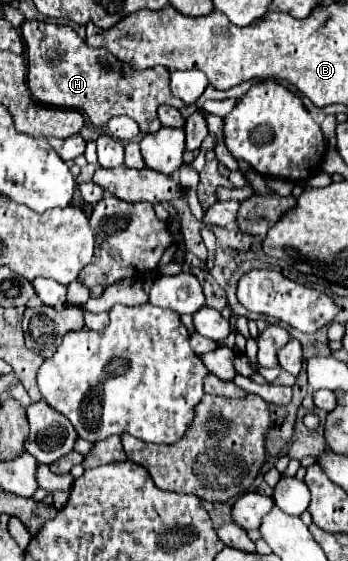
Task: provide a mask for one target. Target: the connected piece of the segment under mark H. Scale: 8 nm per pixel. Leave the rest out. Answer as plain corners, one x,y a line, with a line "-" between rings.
25,19
21,35
27,49
27,85
33,99
51,107
79,109
89,117
93,127
105,127
111,117
127,115
137,121
141,133
155,133
161,127
157,117
161,105
175,109
185,107
183,101
171,95
167,69
131,69
131,65
115,59
107,49
87,47
69,25

